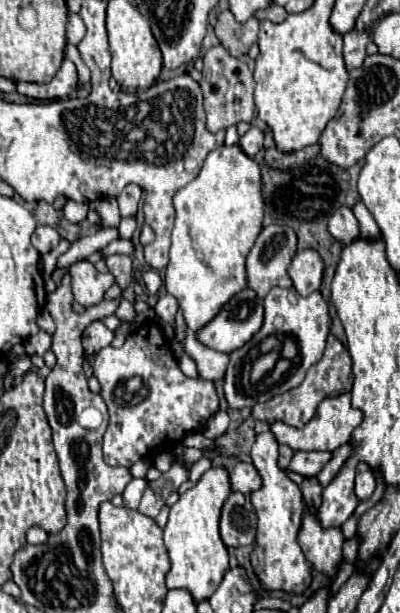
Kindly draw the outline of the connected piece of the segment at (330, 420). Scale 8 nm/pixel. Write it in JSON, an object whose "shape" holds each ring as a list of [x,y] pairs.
{"shape":[[[343,393],[339,397],[323,399],[317,407],[317,415],[301,429],[295,427],[279,427],[279,423],[271,425],[271,433],[279,443],[289,445],[293,451],[333,451],[345,445],[353,433],[353,429],[363,421],[363,413],[351,407],[351,395]]]}

